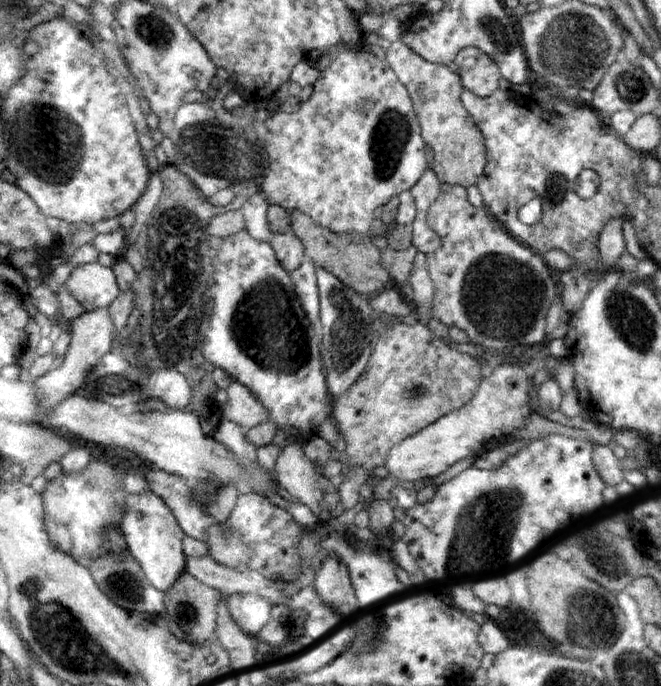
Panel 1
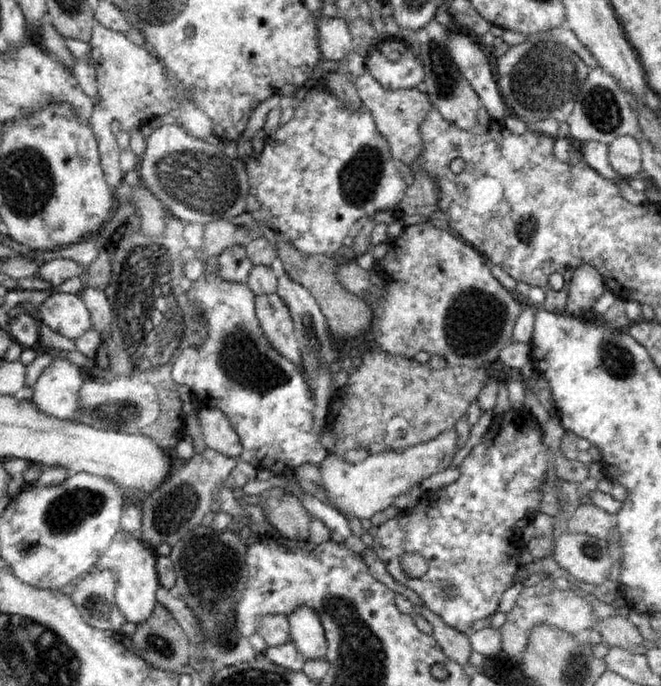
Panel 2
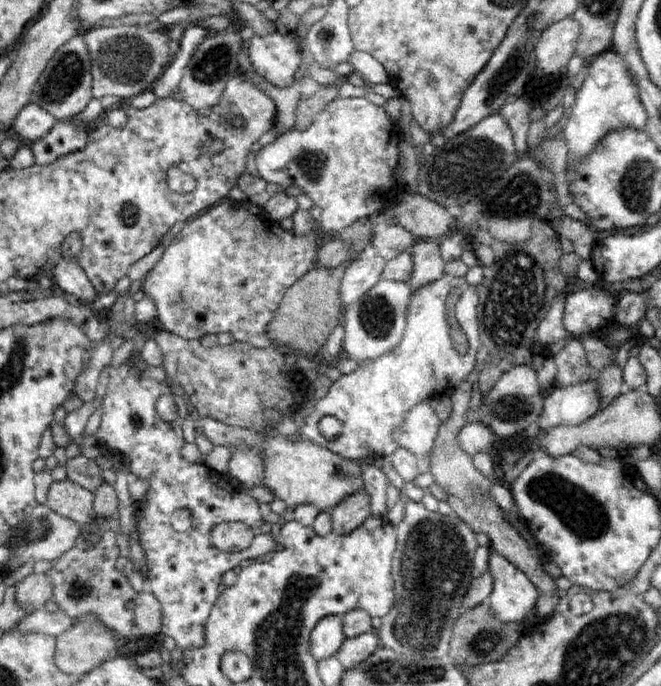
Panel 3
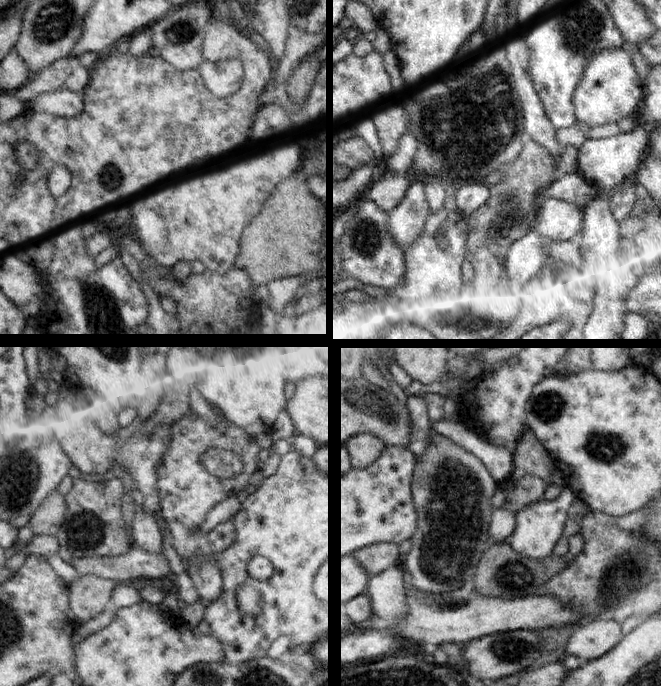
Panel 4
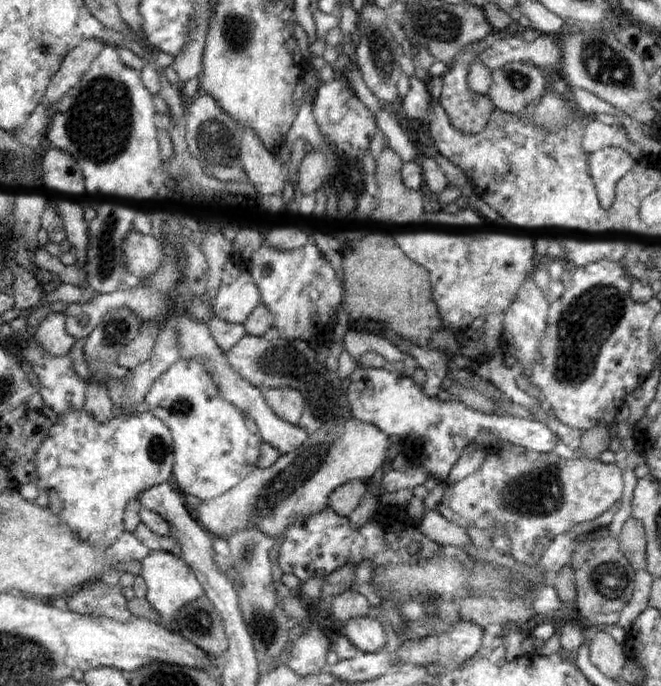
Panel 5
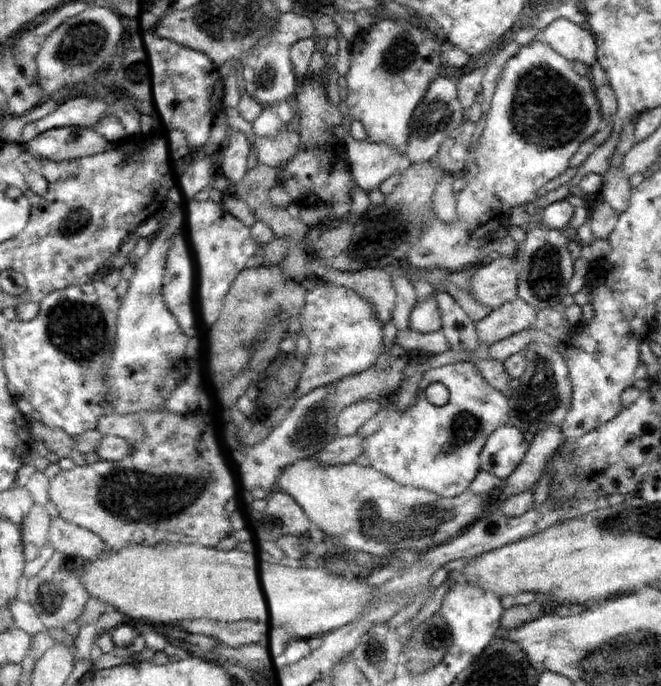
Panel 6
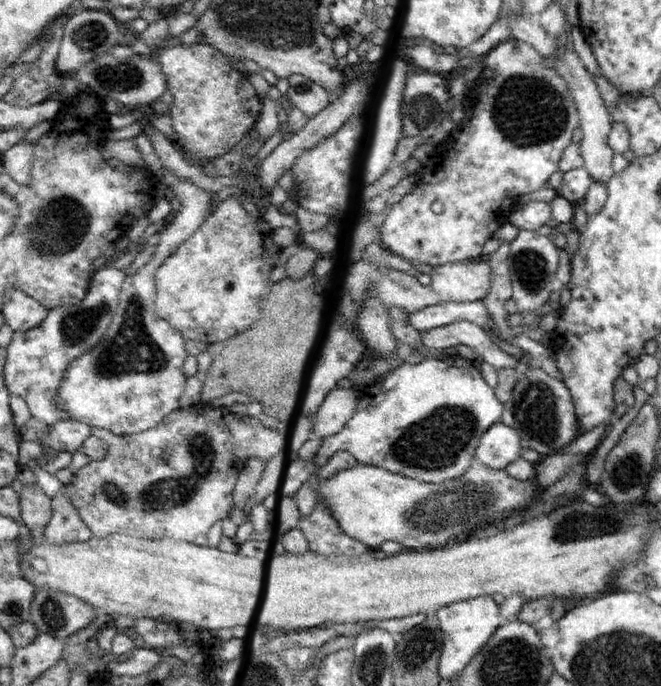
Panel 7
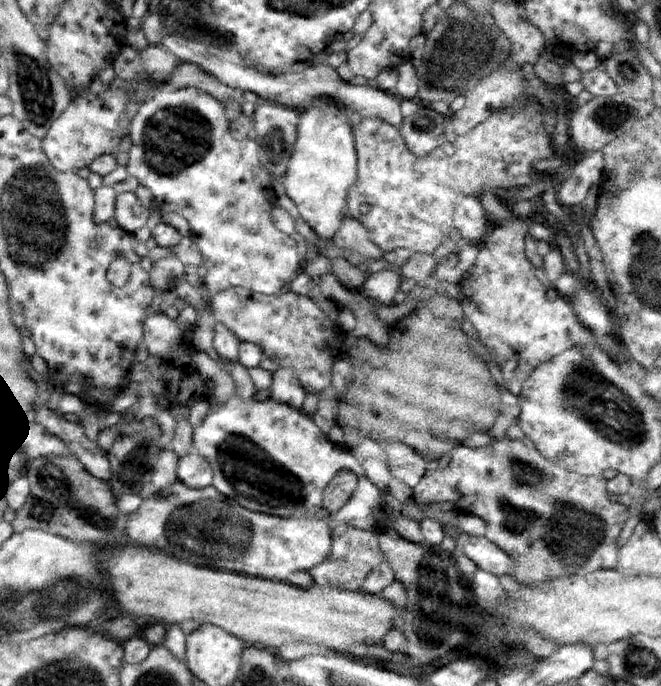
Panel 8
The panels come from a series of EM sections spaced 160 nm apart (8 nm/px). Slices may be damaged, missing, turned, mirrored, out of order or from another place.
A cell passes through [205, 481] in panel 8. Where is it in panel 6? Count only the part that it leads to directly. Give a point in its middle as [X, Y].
[505, 448]

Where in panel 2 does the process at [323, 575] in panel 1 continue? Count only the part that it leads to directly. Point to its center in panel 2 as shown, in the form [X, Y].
[305, 630]

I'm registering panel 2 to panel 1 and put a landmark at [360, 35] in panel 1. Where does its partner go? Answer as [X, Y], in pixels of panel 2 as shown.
[330, 66]

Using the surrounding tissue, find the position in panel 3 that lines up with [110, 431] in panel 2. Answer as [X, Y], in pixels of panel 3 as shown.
[545, 425]

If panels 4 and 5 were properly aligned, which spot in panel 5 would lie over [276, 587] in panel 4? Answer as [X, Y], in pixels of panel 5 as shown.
[412, 628]

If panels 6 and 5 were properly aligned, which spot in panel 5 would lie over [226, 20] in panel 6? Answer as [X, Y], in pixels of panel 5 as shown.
[428, 23]

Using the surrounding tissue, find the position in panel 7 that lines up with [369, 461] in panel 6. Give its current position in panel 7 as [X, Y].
[367, 455]

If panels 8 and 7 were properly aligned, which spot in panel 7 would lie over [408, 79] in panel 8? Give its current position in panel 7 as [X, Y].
[329, 50]

